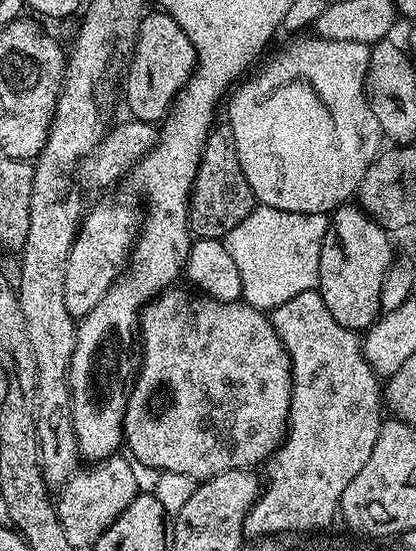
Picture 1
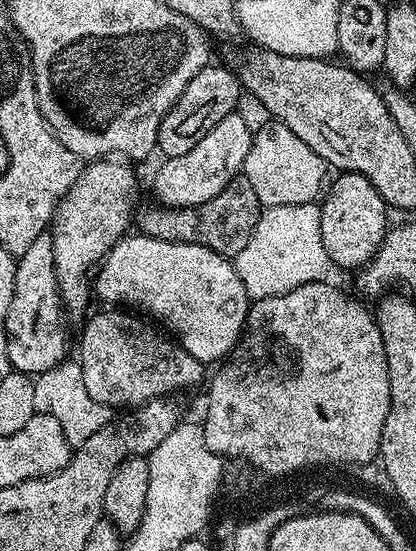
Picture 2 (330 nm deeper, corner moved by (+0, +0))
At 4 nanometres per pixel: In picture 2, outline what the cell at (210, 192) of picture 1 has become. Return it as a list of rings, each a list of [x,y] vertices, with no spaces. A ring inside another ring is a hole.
[[[243,174],[234,177],[224,187],[222,194],[214,194],[210,202],[202,202],[197,208],[165,211],[163,207],[155,207],[135,213],[135,227],[143,235],[166,242],[206,246],[220,256],[229,258],[235,258],[242,250],[242,246],[249,242],[250,234],[254,234],[254,226],[258,226],[258,218],[262,211],[258,194],[254,194],[254,186],[250,186],[250,182]]]

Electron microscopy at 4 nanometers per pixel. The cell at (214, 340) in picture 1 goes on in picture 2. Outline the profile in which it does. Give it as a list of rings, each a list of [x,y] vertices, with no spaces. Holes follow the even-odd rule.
[[[128,310],[108,311],[112,312],[94,313],[85,322],[84,333],[80,336],[78,361],[86,389],[94,402],[104,403],[111,410],[131,410],[148,400],[171,397],[176,394],[172,392],[205,383],[205,365],[200,364],[194,354],[186,354],[183,346],[155,323]]]

